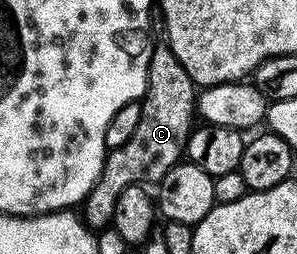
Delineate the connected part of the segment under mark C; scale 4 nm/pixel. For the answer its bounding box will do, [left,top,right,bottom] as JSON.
[84,43,196,230]

